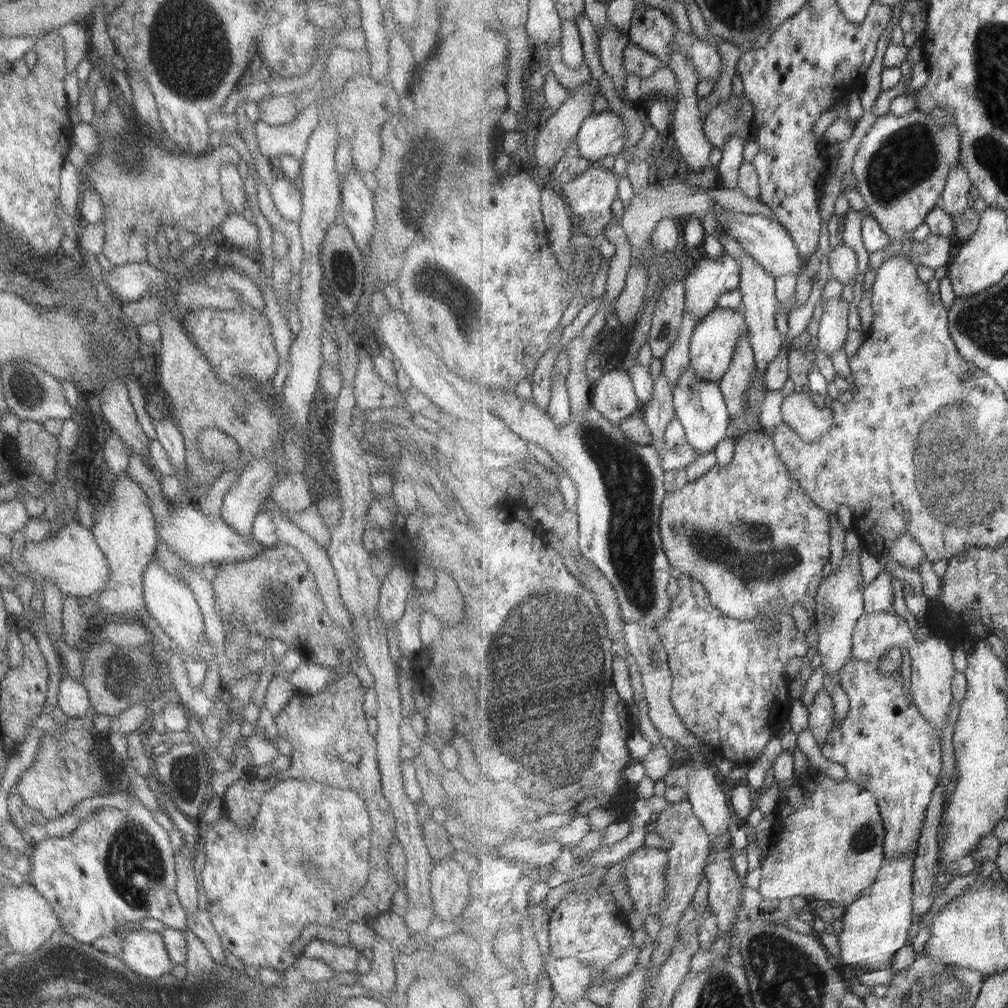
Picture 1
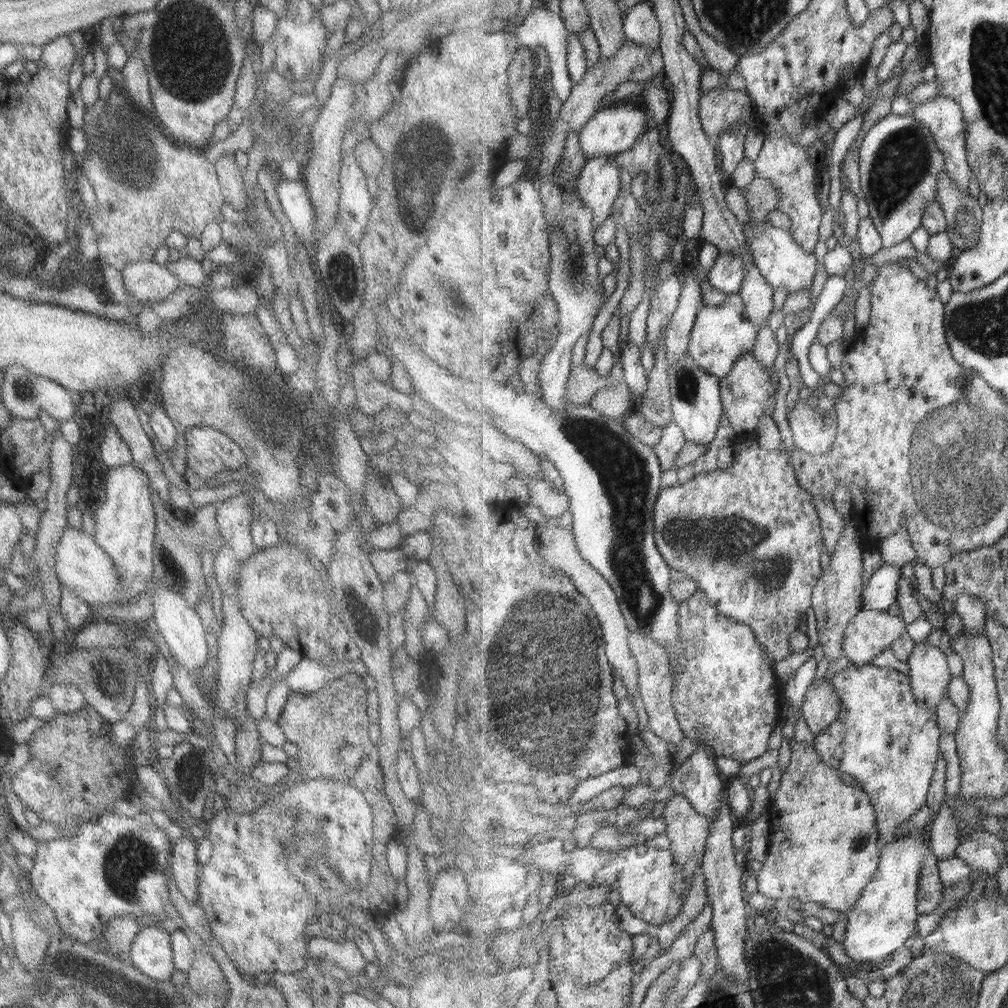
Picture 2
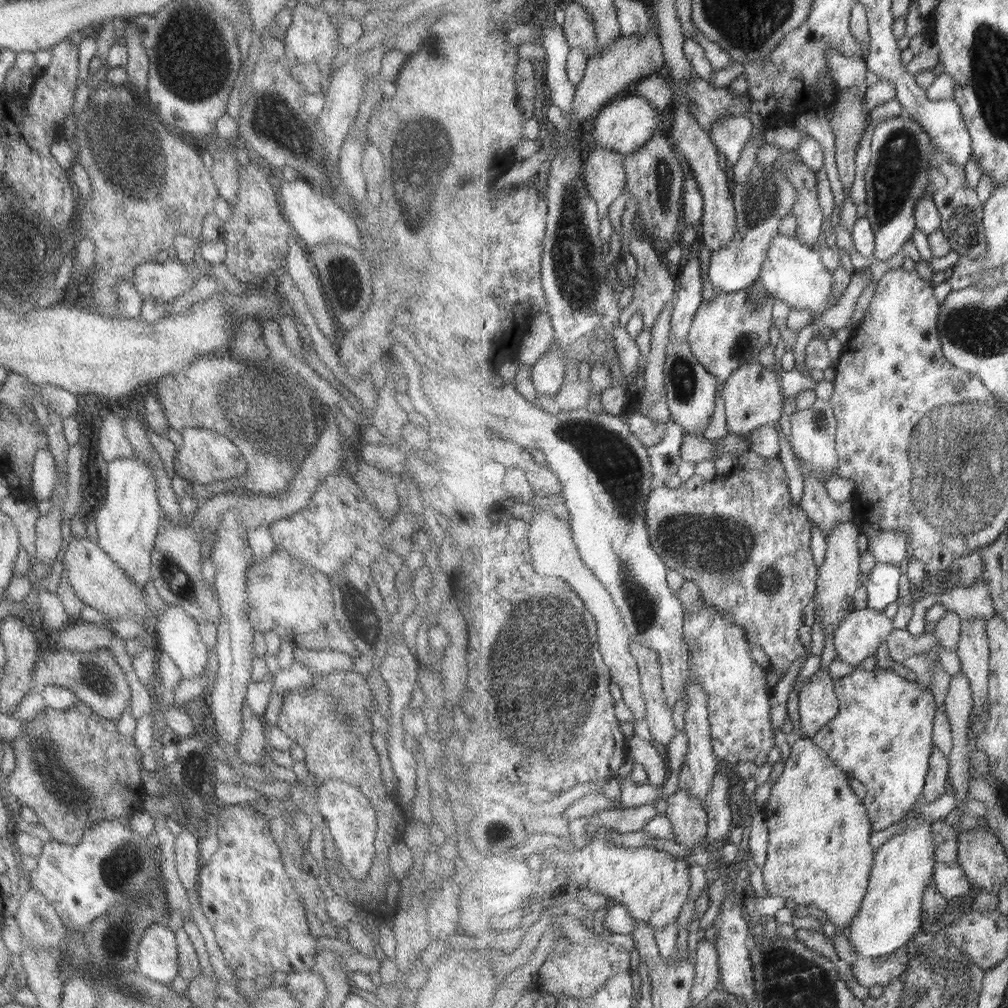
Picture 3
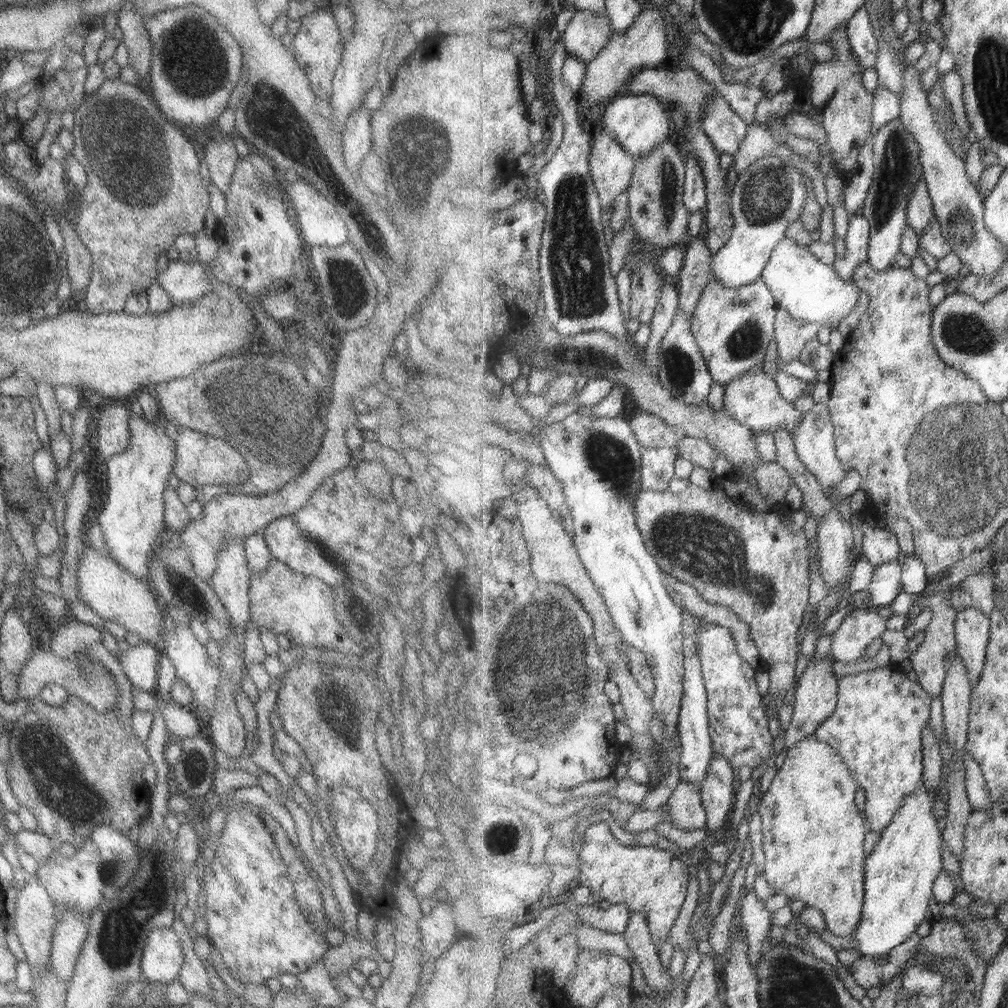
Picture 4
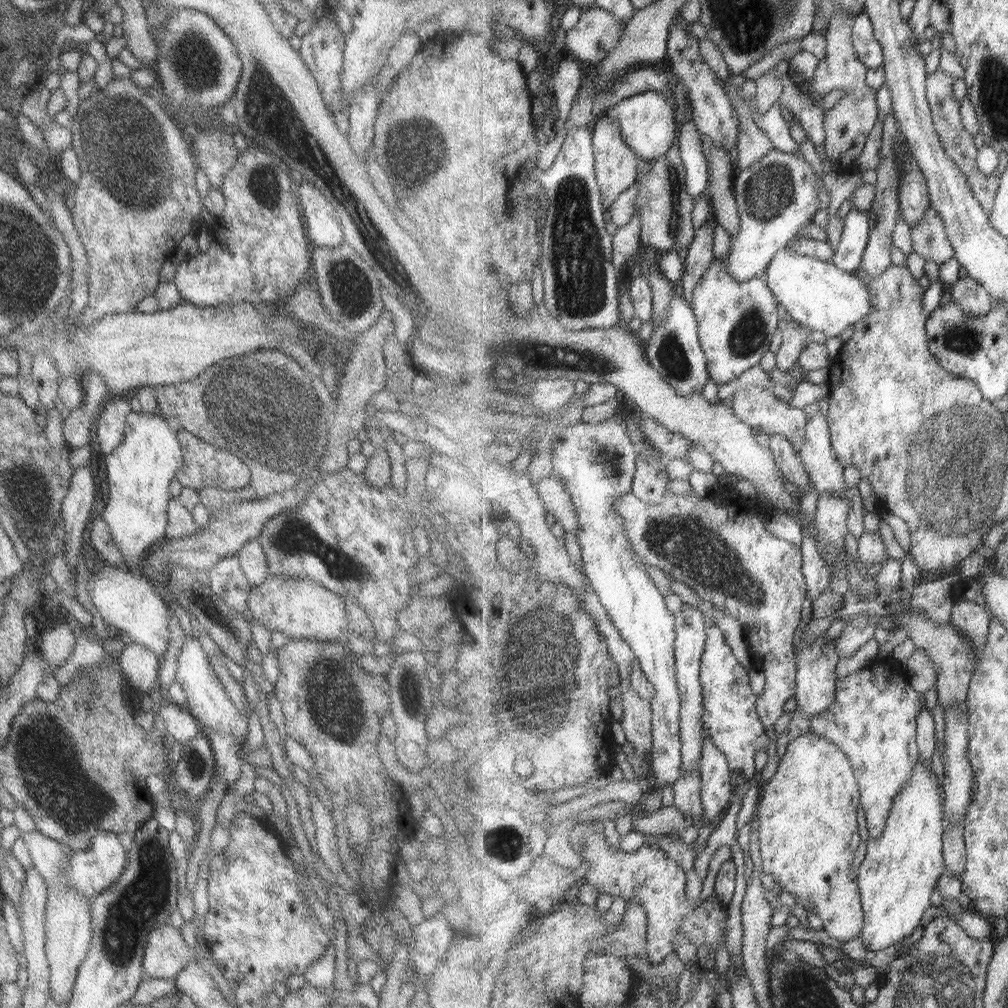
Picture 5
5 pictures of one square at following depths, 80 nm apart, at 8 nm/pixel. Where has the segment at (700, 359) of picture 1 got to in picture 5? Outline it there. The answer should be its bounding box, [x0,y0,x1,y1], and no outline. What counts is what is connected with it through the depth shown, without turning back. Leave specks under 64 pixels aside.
[691,257,780,384]

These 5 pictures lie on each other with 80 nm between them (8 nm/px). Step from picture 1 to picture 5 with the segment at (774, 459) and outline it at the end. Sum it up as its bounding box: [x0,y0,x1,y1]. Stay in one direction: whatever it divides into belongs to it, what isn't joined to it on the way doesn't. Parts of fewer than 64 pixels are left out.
[614,491,807,729]

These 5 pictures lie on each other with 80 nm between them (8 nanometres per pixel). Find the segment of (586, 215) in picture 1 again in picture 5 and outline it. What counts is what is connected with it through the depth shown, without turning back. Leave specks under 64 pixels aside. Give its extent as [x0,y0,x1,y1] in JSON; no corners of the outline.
[592,115,641,210]

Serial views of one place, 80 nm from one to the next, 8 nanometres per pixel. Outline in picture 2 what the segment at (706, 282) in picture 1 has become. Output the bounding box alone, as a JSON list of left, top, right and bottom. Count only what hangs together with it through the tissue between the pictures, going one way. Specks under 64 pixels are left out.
[706,252,746,295]

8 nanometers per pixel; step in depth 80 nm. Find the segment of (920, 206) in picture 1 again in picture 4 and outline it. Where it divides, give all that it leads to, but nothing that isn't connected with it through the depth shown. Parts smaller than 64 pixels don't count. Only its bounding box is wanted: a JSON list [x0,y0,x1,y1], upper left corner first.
[862,117,922,272]

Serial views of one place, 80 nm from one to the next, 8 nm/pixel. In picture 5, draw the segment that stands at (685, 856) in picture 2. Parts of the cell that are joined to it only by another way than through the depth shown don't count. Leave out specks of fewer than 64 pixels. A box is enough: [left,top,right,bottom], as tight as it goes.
[672,771,704,824]

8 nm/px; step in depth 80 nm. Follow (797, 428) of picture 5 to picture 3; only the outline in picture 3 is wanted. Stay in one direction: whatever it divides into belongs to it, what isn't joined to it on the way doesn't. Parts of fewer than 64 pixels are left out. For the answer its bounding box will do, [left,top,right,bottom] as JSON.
[720,360,784,434]

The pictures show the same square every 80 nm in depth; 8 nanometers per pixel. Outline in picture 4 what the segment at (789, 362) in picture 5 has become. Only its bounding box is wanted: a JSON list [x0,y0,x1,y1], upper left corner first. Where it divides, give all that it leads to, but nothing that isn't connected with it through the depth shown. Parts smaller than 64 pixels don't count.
[775,305,823,362]

